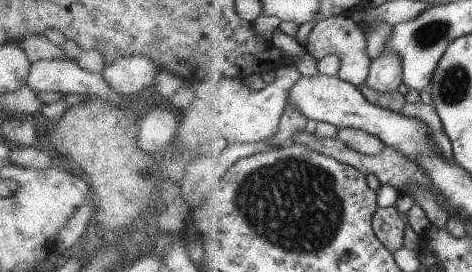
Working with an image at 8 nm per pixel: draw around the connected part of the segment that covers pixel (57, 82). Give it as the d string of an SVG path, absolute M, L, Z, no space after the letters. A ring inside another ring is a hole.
M40 59L31 63L27 86L34 93L88 93L107 100L115 108L126 106L127 97L122 98L116 89L112 89L102 77L102 72L93 73L81 69L74 60Z

